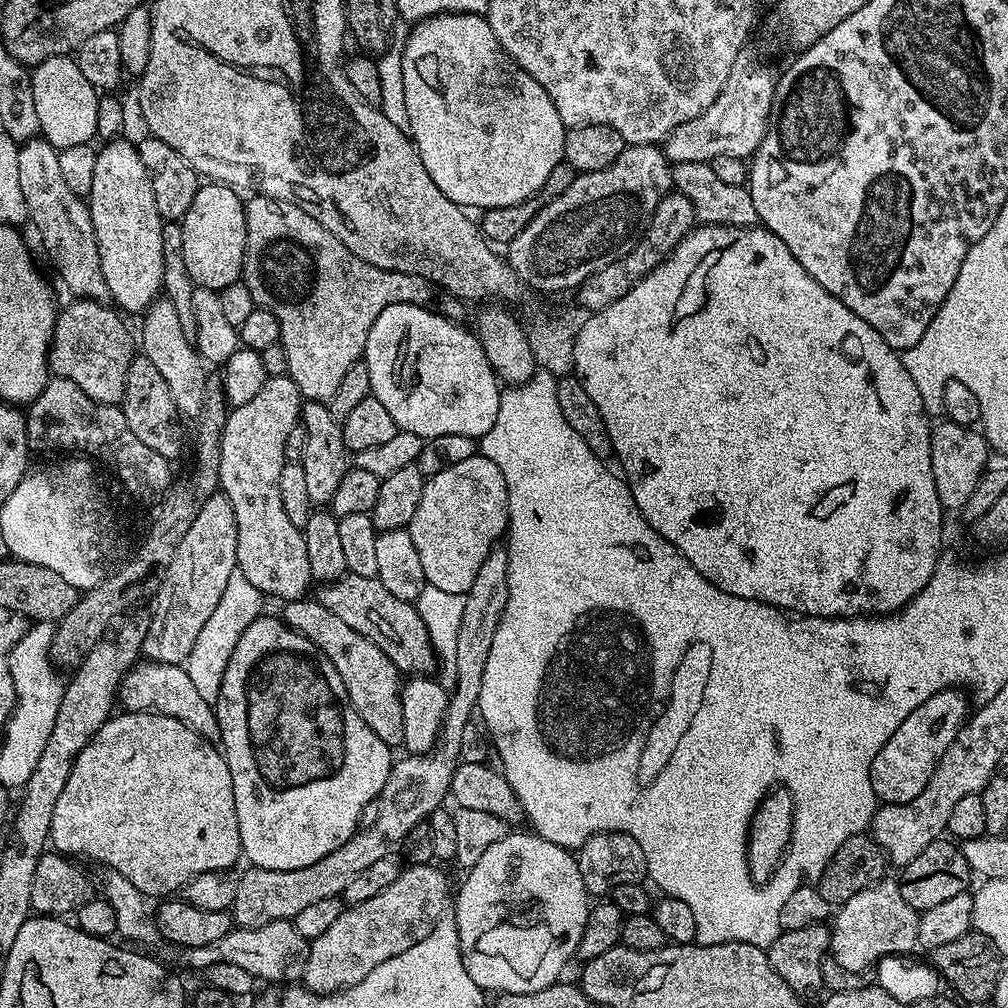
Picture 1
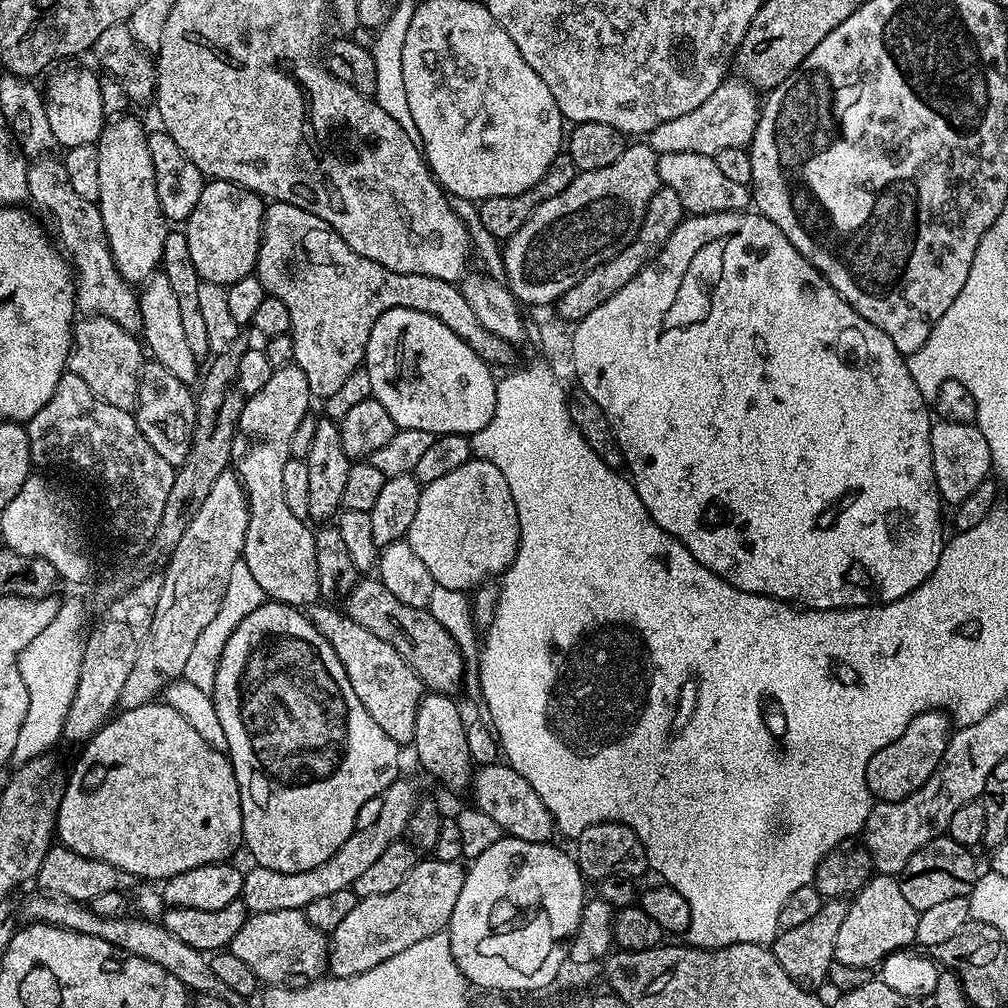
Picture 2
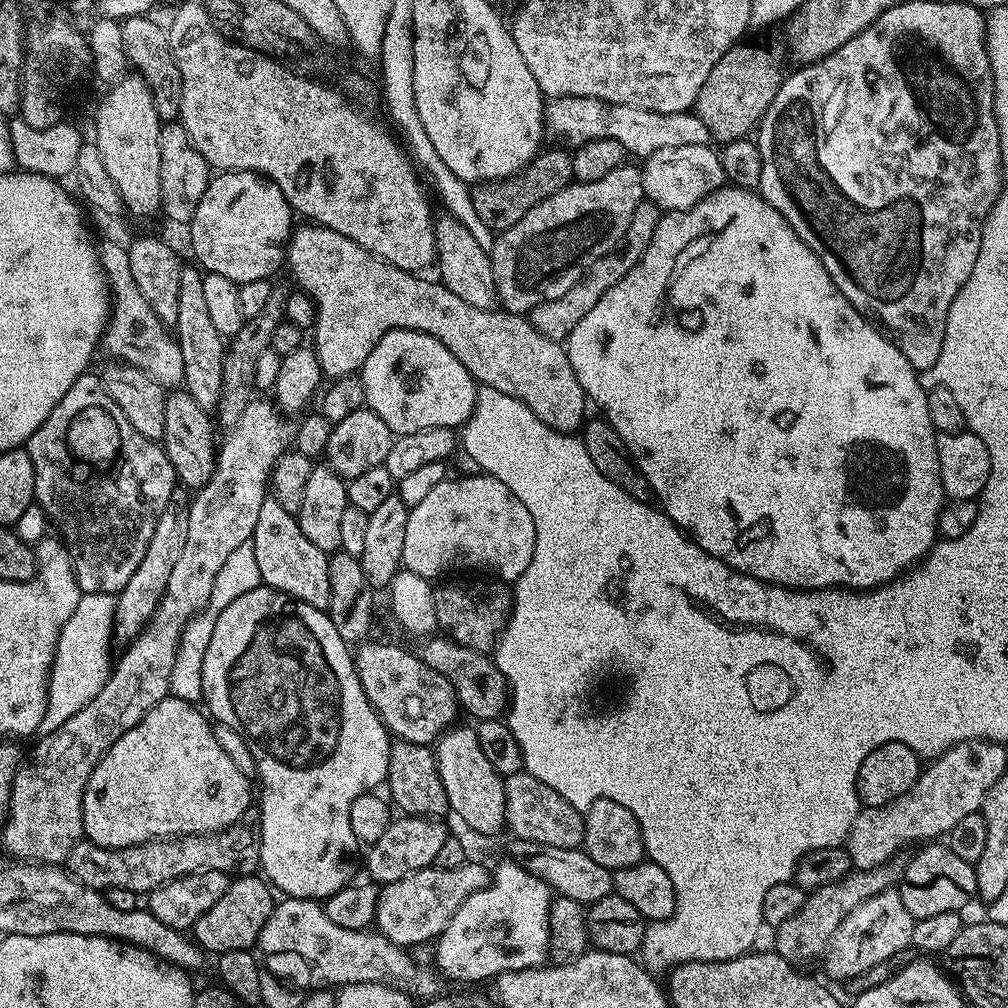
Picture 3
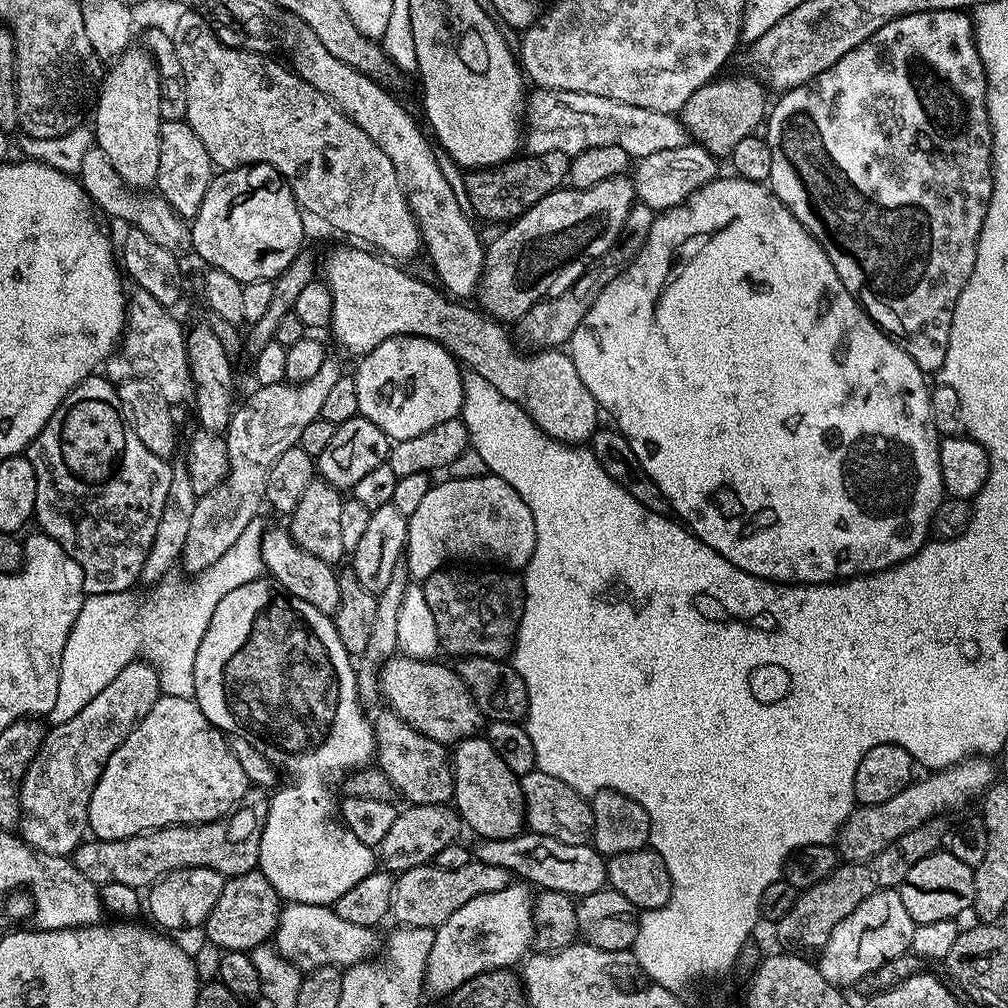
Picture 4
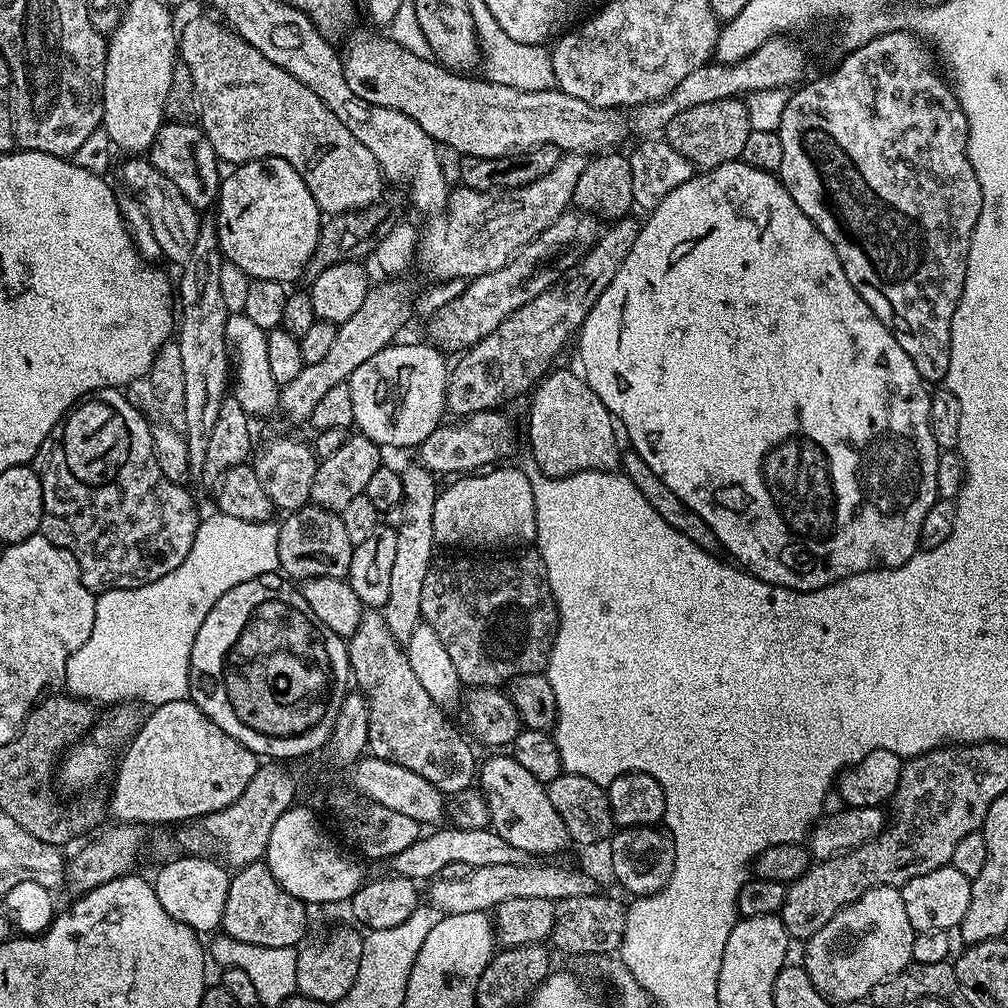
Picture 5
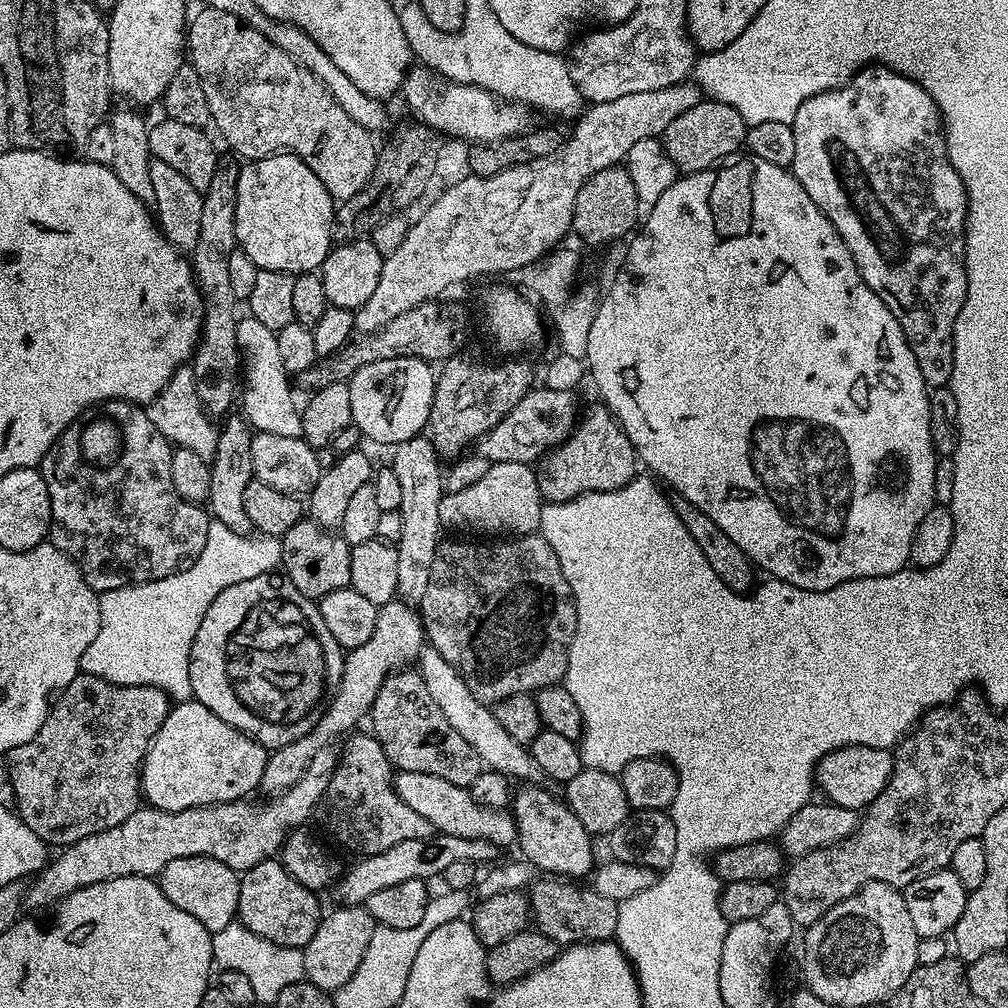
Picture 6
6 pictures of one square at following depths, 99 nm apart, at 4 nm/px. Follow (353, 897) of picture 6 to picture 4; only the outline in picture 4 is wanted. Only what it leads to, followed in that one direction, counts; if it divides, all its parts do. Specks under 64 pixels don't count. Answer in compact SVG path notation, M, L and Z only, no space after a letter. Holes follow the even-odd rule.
M533 832L513 839L481 839L479 843L476 852L474 848L474 856L479 863L506 869L515 877L522 877L545 891L562 892L579 898L601 891L607 885L607 861L587 843L570 844Z

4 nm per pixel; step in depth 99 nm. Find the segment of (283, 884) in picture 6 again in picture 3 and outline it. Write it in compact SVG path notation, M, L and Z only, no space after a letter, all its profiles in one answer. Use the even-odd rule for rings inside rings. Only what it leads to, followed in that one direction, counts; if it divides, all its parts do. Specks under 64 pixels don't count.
M259 875L235 877L229 883L226 894L222 894L222 898L218 898L218 902L214 902L214 906L210 906L210 910L206 910L206 914L196 920L196 943L208 954L219 954L239 948L251 949L257 943L260 930L274 907L271 890L273 891Z

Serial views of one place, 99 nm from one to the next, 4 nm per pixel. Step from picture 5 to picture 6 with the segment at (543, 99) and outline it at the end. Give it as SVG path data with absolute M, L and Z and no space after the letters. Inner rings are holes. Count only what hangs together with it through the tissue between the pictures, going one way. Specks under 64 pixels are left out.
M423 66L413 67L404 77L403 96L417 121L445 137L457 136L472 144L493 144L502 138L527 132L530 127L530 112L527 107L514 104L511 100L502 100L493 92L487 92L485 88L473 84L445 82L431 68Z

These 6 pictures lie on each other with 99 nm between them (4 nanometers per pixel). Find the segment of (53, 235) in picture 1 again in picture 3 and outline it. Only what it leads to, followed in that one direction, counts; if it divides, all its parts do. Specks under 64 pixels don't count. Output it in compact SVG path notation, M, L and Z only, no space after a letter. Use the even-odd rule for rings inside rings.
M112 240L99 242L98 261L110 293L110 323L106 328L106 340L116 348L132 348L131 363L153 376L160 385L179 385L184 379L182 350L156 317L154 310L150 310L146 298L142 298L142 290L138 290L138 282L134 282L134 274L130 274L127 247L123 243L115 244Z

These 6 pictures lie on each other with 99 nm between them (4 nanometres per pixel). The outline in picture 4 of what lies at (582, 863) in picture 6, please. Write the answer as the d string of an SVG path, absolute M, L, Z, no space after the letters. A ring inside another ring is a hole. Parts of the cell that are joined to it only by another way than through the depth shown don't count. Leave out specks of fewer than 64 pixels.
M479 736L459 741L454 748L454 775L454 807L459 812L461 821L477 832L477 837L498 840L521 835L526 824L522 780L496 753L491 739Z

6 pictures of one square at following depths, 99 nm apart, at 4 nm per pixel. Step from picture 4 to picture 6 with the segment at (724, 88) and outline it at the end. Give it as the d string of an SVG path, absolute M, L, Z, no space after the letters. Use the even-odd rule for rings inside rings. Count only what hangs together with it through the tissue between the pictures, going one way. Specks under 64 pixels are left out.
M704 98L698 106L690 106L686 114L678 114L678 118L666 126L662 143L681 173L701 172L737 155L744 148L744 135L748 130L749 125L744 123L742 114L738 114L734 106Z

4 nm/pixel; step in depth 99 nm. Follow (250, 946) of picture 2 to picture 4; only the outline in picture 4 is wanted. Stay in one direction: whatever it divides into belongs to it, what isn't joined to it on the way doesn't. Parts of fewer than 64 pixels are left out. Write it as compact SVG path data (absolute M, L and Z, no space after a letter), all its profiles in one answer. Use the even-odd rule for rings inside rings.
M318 904L287 905L280 915L274 942L278 952L301 971L309 972L323 965L351 966L367 959L374 946L375 931L347 922L333 907Z

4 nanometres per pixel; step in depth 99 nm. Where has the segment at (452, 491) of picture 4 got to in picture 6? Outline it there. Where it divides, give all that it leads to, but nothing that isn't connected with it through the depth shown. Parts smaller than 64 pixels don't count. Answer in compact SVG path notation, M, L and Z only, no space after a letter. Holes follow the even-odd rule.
M522 462L489 463L473 484L457 492L445 491L438 506L441 525L448 528L473 528L476 532L493 532L496 538L527 536L540 527L546 503L540 494L536 468Z

